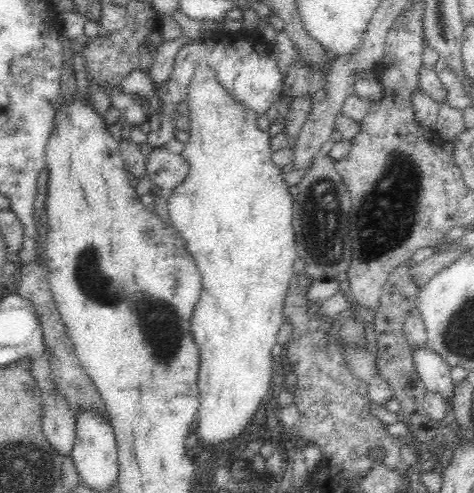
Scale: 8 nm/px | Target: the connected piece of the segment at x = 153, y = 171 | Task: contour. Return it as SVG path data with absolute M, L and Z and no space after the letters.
M155 147L148 155L145 164L151 182L159 186L164 194L182 184L188 174L188 161L166 147Z

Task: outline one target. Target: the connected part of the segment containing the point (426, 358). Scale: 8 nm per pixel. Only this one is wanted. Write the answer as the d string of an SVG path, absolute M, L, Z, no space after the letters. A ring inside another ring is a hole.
M427 345L412 352L415 369L427 390L440 394L446 402L452 402L454 383L451 366Z

